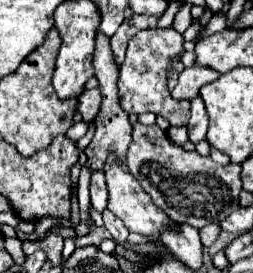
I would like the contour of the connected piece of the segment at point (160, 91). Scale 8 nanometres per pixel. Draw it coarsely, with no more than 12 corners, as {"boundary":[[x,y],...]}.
{"boundary":[[174,28],[138,32],[120,64],[128,114],[186,126],[190,104],[172,100],[168,66],[184,70]]}

